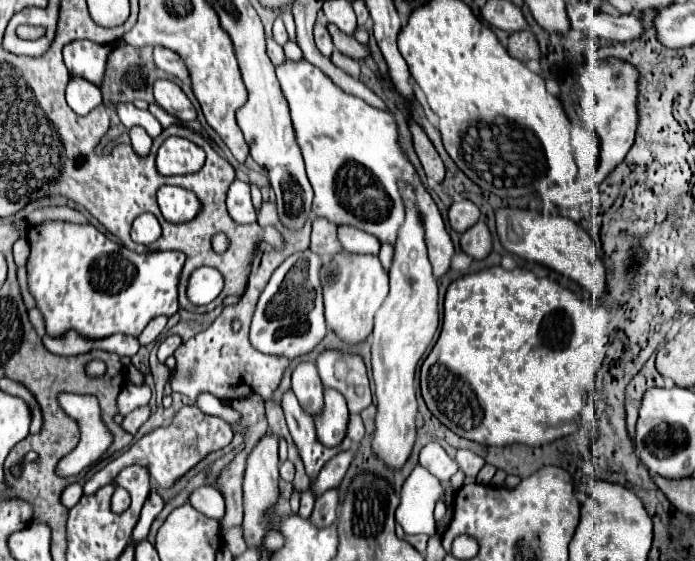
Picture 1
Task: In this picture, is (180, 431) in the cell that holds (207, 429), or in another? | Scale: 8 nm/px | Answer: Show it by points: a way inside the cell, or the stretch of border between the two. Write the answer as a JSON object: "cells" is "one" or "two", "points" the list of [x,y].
{"cells":"one","points":[[197,427]]}

